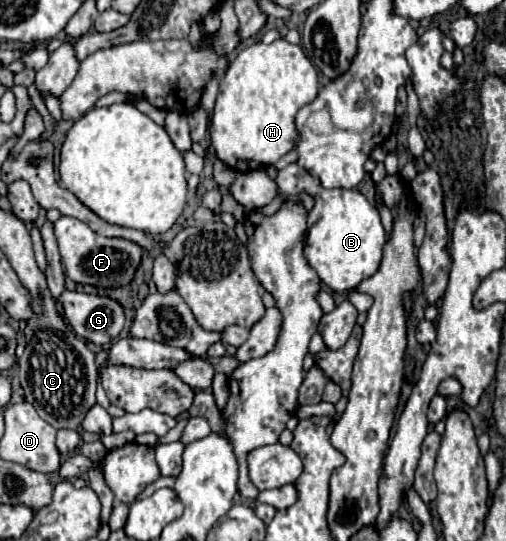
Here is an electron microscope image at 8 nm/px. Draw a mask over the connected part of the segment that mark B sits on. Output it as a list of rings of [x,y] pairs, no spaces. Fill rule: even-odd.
[[[289,164],[277,172],[277,186],[285,196],[295,196],[299,192],[309,192],[315,196],[317,204],[309,212],[305,258],[323,280],[323,284],[327,284],[327,288],[333,292],[355,290],[361,280],[373,276],[379,270],[387,236],[383,234],[383,224],[379,220],[377,208],[369,204],[361,192],[345,188],[325,190],[319,186],[317,178],[305,172],[299,164]]]

